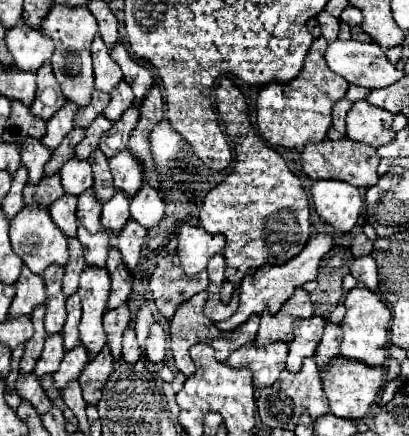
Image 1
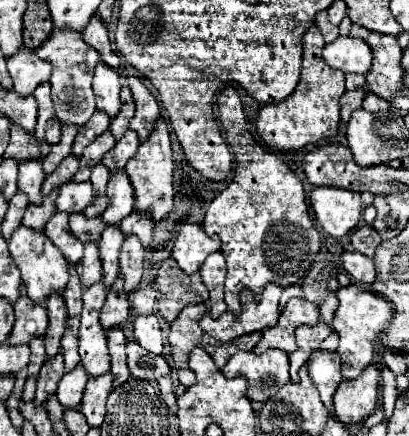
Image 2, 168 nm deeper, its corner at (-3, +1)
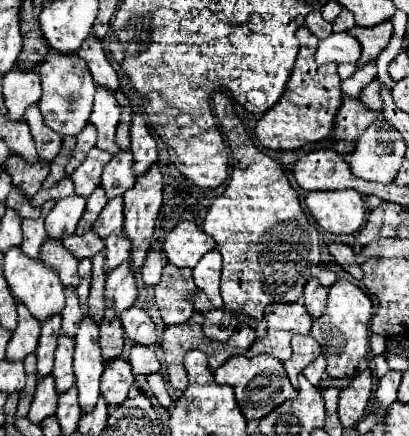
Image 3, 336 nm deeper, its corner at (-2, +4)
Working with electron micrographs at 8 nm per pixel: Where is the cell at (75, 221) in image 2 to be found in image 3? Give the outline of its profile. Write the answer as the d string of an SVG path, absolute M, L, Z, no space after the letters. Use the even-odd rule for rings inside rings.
M87 231L83 235L67 235L67 239L63 239L65 247L77 257L77 259L83 259L83 257L93 257L95 253L103 251L103 241L99 239L99 235L95 235L95 231Z

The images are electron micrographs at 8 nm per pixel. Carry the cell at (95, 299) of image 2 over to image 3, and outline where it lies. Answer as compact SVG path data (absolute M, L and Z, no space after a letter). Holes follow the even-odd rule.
M83 315L79 331L75 335L75 385L79 389L79 405L83 411L91 411L99 397L99 379L105 371L105 359L99 347L99 325L91 315Z

